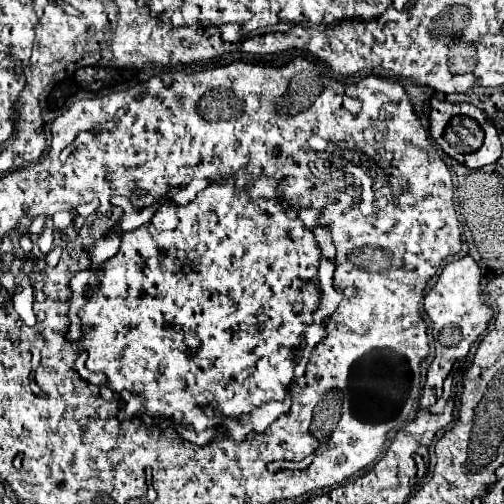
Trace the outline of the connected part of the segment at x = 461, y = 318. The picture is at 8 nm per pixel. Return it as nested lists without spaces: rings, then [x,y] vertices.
[[[465,255],[457,261],[451,261],[443,267],[437,283],[431,287],[431,291],[425,295],[425,313],[431,319],[433,327],[433,339],[439,343],[439,349],[435,353],[435,359],[427,373],[427,385],[423,387],[423,395],[419,399],[419,411],[429,411],[431,405],[435,405],[435,397],[443,393],[443,381],[451,373],[453,363],[457,357],[467,357],[471,345],[479,335],[485,333],[487,323],[493,315],[491,307],[481,297],[481,269],[475,263],[471,255]]]

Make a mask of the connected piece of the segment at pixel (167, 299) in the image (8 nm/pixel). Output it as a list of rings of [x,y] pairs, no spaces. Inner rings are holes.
[[[229,179],[229,181],[225,181],[225,183],[213,183],[213,185],[209,185],[207,189],[203,189],[203,191],[195,197],[195,201],[191,201],[191,203],[185,205],[185,207],[177,207],[173,201],[167,199],[167,201],[161,203],[161,207],[159,207],[157,213],[153,215],[151,223],[139,227],[137,231],[123,233],[119,253],[105,265],[105,273],[103,273],[103,277],[101,277],[99,291],[95,291],[95,293],[91,295],[91,301],[79,311],[79,317],[81,317],[81,323],[83,323],[81,329],[83,329],[83,335],[85,335],[83,341],[81,341],[81,345],[83,345],[83,349],[89,353],[89,359],[87,359],[85,365],[87,365],[91,371],[103,371],[103,373],[107,375],[107,383],[109,383],[109,387],[111,387],[113,391],[121,393],[123,389],[129,389],[129,391],[135,393],[135,395],[143,395],[143,397],[147,399],[147,411],[139,411],[141,417],[143,417],[143,413],[149,413],[151,417],[163,417],[163,419],[169,419],[169,421],[175,421],[175,423],[191,423],[191,425],[195,427],[195,431],[203,431],[205,427],[223,425],[223,423],[219,421],[219,415],[241,417],[243,413],[251,413],[255,407],[267,403],[269,399],[283,399],[283,397],[285,397],[285,387],[293,381],[293,369],[295,369],[295,365],[299,363],[299,357],[301,357],[303,331],[305,331],[305,327],[313,321],[313,319],[311,319],[311,313],[317,309],[317,295],[319,295],[319,291],[317,291],[317,287],[315,287],[315,281],[317,281],[317,261],[319,261],[319,257],[321,257],[321,251],[319,251],[319,247],[317,247],[317,243],[315,243],[315,237],[313,237],[313,233],[311,233],[309,229],[305,229],[305,227],[301,225],[297,213],[293,213],[289,207],[285,209],[281,203],[277,203],[277,199],[255,201],[255,203],[249,201],[245,193],[235,193],[235,189],[233,189],[233,179]]]

